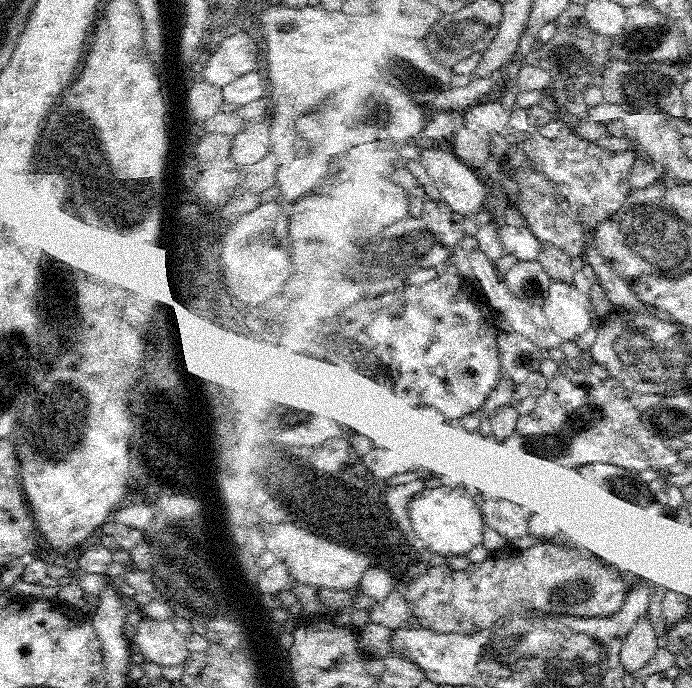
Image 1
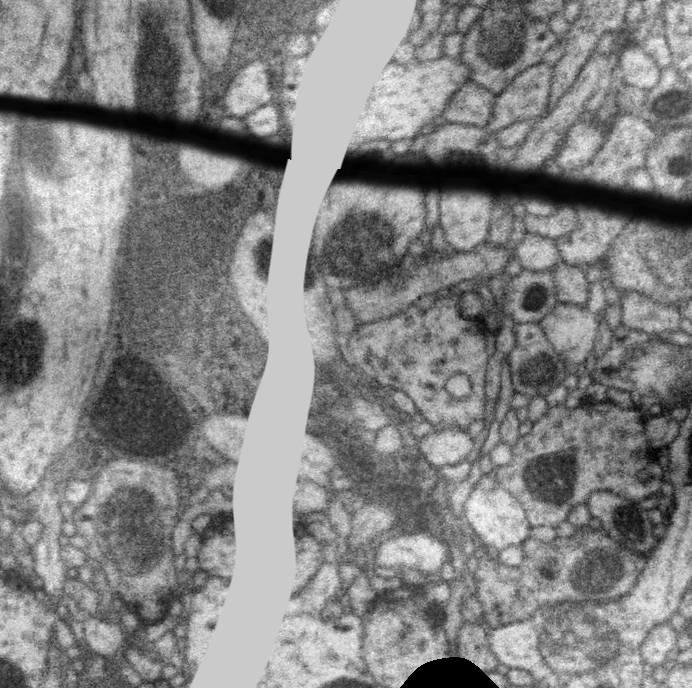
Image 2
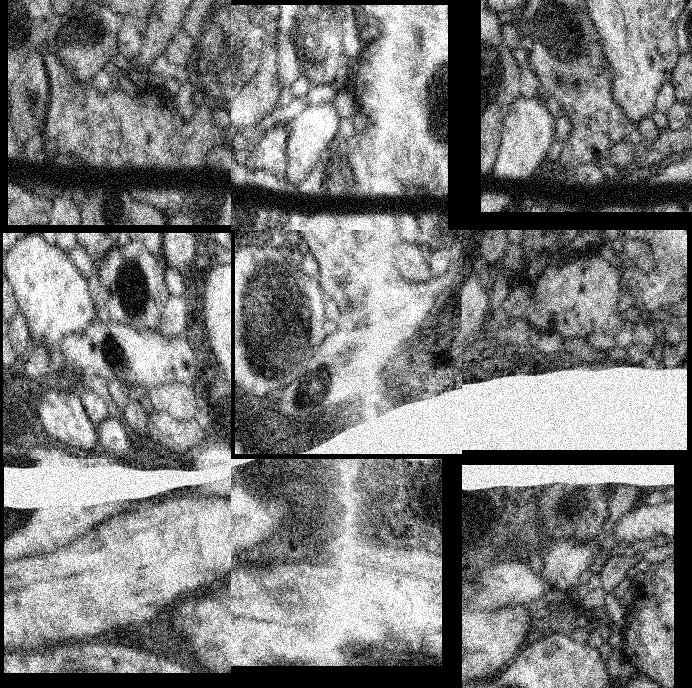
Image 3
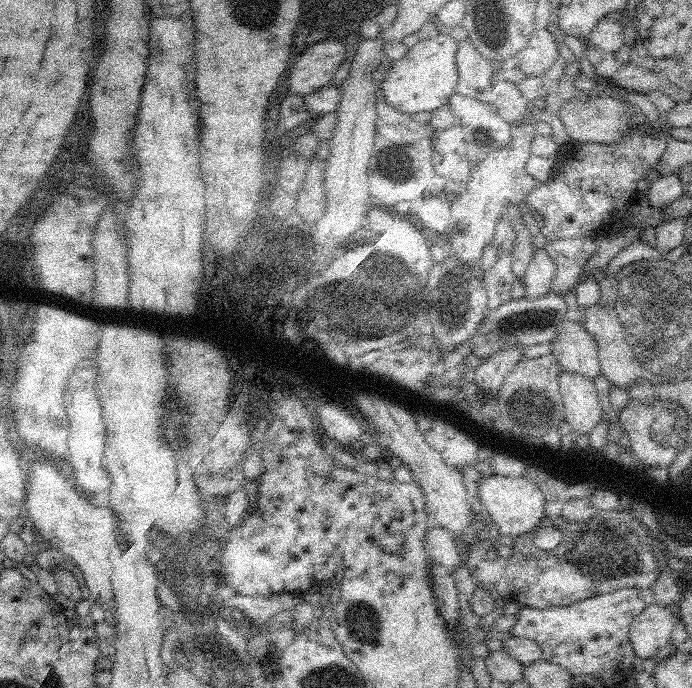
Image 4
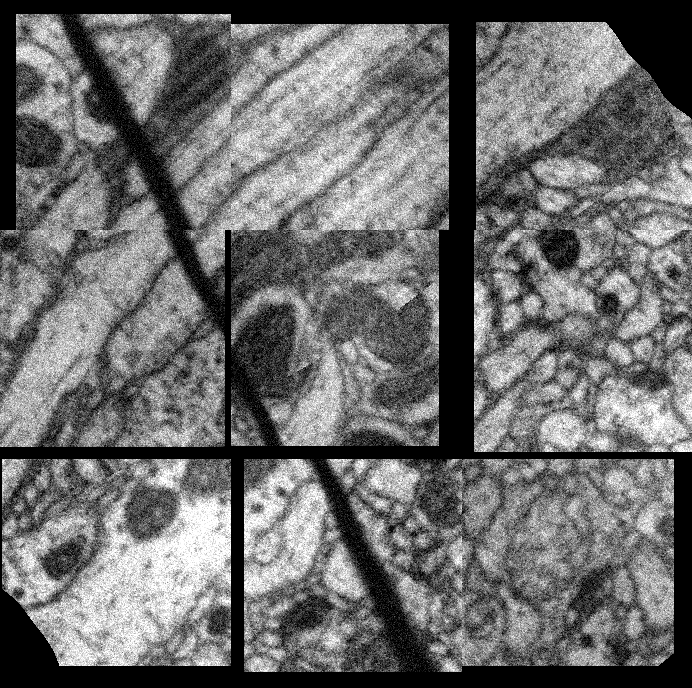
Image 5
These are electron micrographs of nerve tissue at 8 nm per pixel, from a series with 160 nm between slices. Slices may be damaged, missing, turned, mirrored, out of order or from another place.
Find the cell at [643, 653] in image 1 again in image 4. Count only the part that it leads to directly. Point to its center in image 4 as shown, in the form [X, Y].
[653, 629]

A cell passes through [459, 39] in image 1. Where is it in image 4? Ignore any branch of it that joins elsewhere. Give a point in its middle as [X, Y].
[536, 54]

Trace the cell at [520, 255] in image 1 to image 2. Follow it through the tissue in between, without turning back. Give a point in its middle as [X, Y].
[538, 254]

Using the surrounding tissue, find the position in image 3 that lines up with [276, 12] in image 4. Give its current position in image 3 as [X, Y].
[11, 454]

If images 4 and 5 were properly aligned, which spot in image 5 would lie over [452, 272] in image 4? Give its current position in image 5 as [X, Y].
[487, 356]

